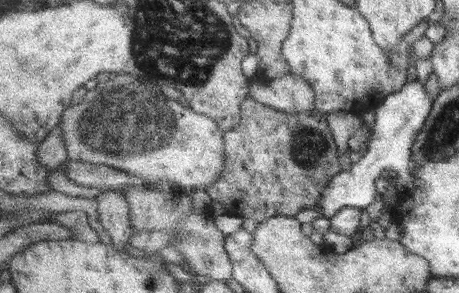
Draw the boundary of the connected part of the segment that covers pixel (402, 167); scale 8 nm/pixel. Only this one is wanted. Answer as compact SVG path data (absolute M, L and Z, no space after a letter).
M415 80L405 83L399 91L383 97L381 103L373 110L375 119L373 120L371 139L361 148L361 157L357 162L350 164L349 170L343 170L333 176L329 186L322 191L318 204L315 204L315 207L319 207L320 217L329 219L344 206L361 209L369 206L378 194L373 182L375 178L383 175L385 170L393 170L397 174L394 181L394 192L403 196L407 191L411 191L411 187L413 187L410 175L411 144L423 126L433 104L429 95L424 92L423 85Z

